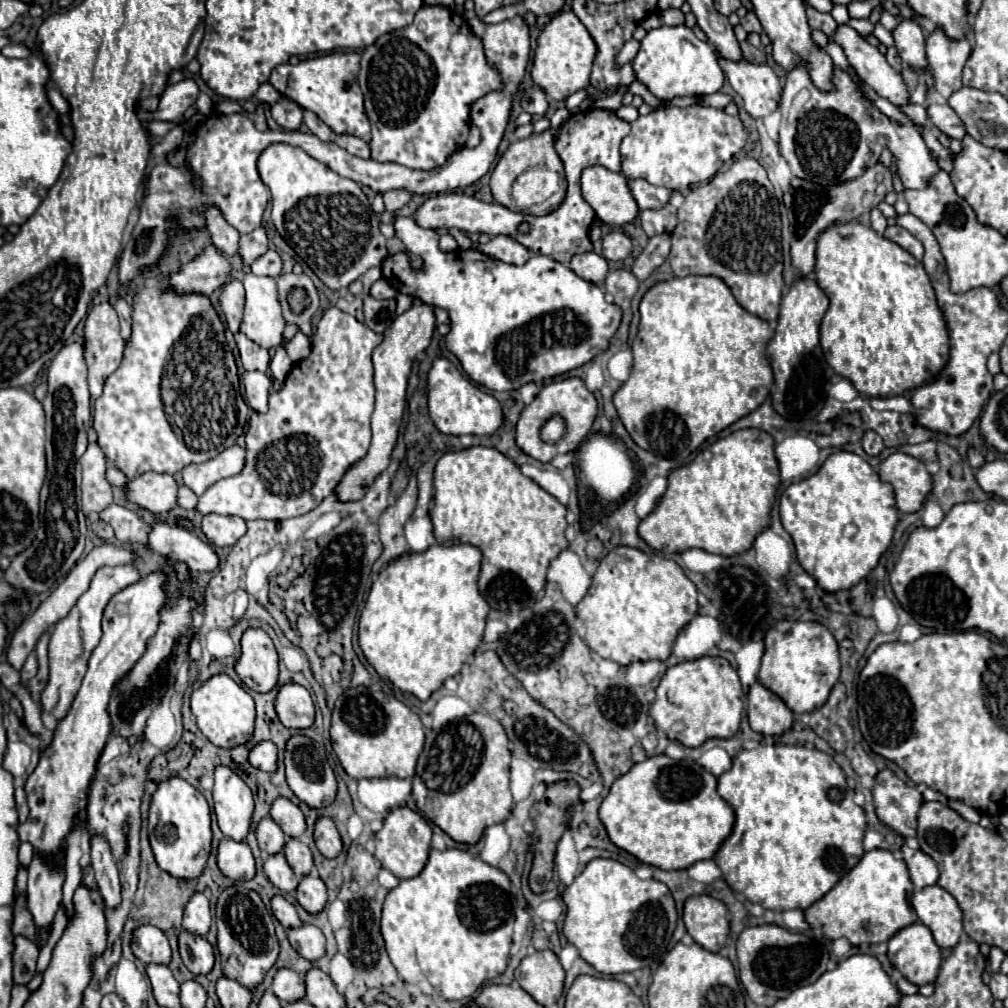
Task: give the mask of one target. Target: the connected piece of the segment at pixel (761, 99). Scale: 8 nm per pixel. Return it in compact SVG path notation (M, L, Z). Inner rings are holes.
M722 59L720 65L734 91L744 99L746 111L754 119L776 111L782 93L782 81L768 65L754 65L748 61L734 63L726 59Z

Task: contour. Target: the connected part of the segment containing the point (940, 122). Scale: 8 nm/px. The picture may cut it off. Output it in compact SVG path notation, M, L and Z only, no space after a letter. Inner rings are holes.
M930 103L926 107L926 115L928 119L948 137L952 139L962 139L966 135L964 123L960 121L960 117L952 111L952 107L948 105L938 105L938 103Z

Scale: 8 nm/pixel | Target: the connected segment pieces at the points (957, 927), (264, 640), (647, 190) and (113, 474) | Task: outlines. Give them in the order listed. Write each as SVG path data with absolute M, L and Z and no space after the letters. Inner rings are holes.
M938 885L918 889L912 895L912 907L918 913L918 919L930 927L940 947L952 949L960 941L964 933L962 911L948 891Z
M248 629L242 637L242 655L236 663L240 681L258 693L268 693L278 683L278 655L272 639L262 629Z
M644 179L628 181L628 185L640 209L660 209L664 207L664 203L670 203L672 199L672 191L668 191L666 187L654 187Z
M108 467L106 479L108 479L110 485L114 485L114 487L118 487L118 489L122 489L122 487L126 485L126 475L124 475L120 469L116 469L116 467Z

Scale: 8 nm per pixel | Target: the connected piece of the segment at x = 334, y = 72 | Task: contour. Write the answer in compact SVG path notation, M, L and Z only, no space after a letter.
M354 51L328 53L322 57L300 61L298 65L278 65L272 69L270 83L288 99L296 101L302 109L316 113L334 133L356 135L364 141L370 139L370 123L364 113L362 91L358 85L360 55Z

